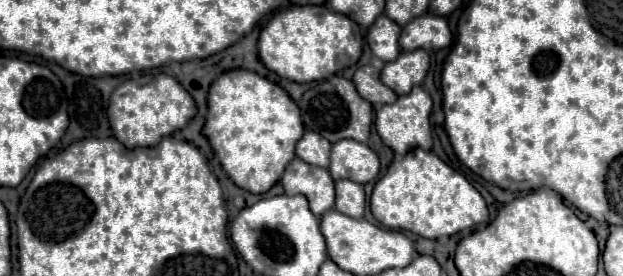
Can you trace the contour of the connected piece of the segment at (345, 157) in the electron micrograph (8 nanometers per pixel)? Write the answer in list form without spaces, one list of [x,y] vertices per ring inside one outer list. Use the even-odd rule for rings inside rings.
[[[342,140],[332,146],[328,170],[334,180],[348,178],[358,184],[366,184],[378,176],[380,162],[366,144],[356,140]]]

